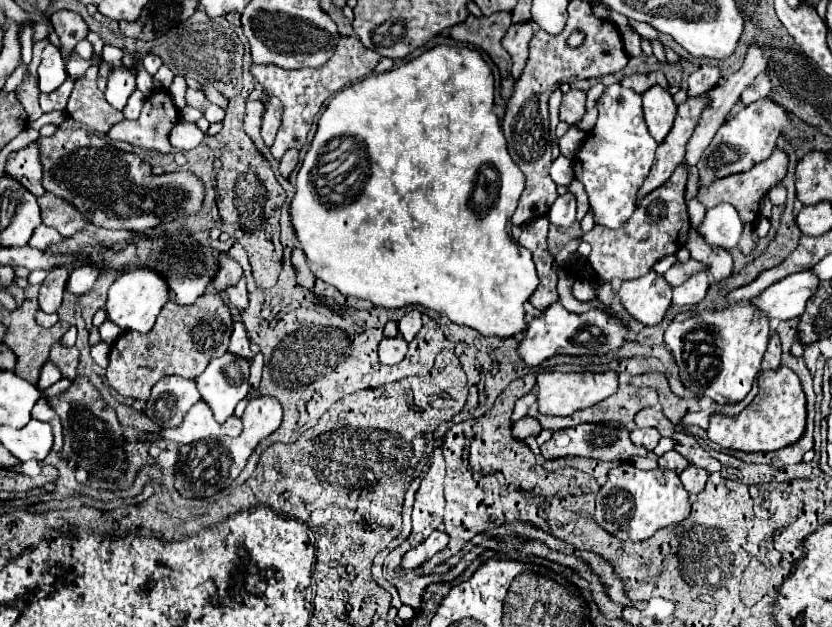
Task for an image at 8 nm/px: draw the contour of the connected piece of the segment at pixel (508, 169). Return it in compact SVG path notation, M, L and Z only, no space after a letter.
M436 46L432 50L426 50L418 58L406 62L400 68L394 68L378 76L368 76L338 92L318 120L318 130L298 170L296 194L290 202L290 222L294 226L296 238L306 254L306 262L314 276L334 286L344 296L370 300L374 306L382 308L406 308L410 304L426 306L430 310L442 312L454 324L468 326L480 332L482 336L496 336L504 340L526 332L528 322L524 318L526 316L524 302L530 300L540 280L532 262L532 254L520 252L518 250L520 246L510 238L510 218L524 190L524 176L506 150L506 138L500 130L500 122L494 116L492 108L494 108L494 76L488 64L476 50L460 46Z

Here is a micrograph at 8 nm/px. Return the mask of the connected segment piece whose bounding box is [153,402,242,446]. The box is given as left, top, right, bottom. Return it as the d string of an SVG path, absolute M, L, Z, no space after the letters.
M198 402L194 404L188 414L184 416L184 422L178 428L160 429L160 433L154 433L153 436L160 436L163 439L170 439L176 442L178 446L196 442L196 440L204 440L204 438L218 438L218 436L240 436L242 432L242 422L236 416L230 416L230 420L226 420L226 424L218 424L210 412L210 408L206 408L206 404Z

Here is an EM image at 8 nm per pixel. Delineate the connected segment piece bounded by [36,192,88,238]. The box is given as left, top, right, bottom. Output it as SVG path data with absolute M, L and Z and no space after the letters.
M42 194L36 198L38 206L40 206L40 216L42 216L42 224L52 226L58 230L60 236L68 238L72 234L76 234L80 228L88 226L86 218L74 210L74 206L66 204L66 200L56 198L54 194Z

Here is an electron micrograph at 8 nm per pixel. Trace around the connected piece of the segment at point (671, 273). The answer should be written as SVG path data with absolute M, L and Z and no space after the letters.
M688 260L686 264L676 262L668 272L664 272L664 280L666 280L672 288L676 288L676 286L680 286L684 280L688 280L690 274L694 274L694 272L698 272L698 270L704 270L704 272L706 272L706 268L702 268L702 264L698 264L696 260Z

